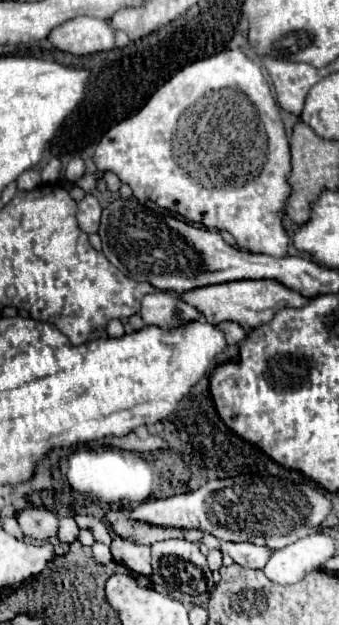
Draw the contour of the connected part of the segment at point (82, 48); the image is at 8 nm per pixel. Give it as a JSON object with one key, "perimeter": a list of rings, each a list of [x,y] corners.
{"perimeter":[[[75,17],[65,21],[63,25],[55,27],[47,39],[55,49],[73,55],[89,55],[115,47],[113,29],[105,21],[91,17]]]}

